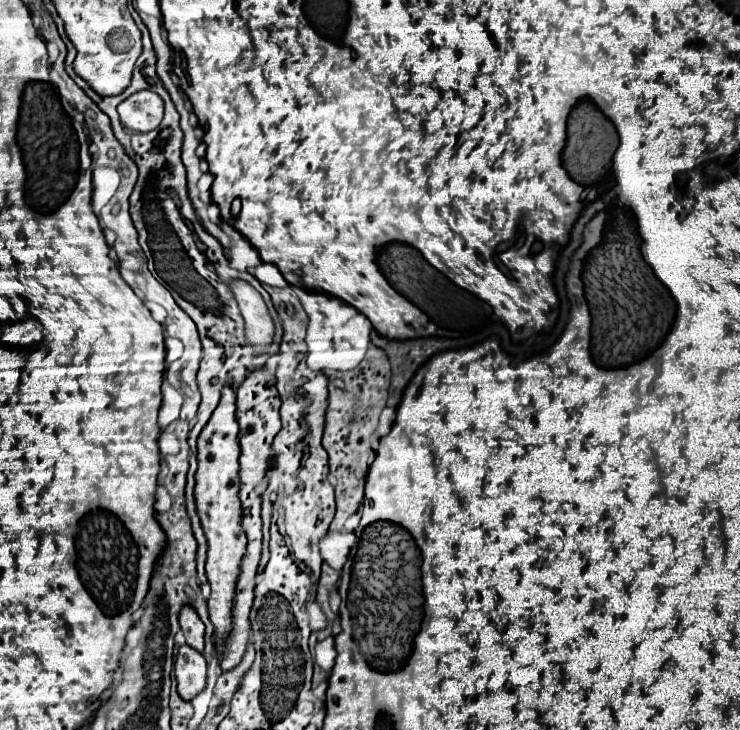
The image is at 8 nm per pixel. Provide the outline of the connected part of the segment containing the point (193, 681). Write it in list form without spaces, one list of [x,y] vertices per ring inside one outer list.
[[[182,645],[174,663],[178,695],[192,701],[206,685],[206,659],[188,645]]]

